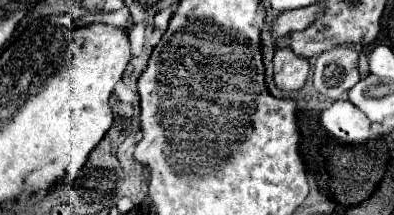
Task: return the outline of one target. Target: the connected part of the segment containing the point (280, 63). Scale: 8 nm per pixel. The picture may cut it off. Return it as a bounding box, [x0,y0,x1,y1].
[273,47,309,91]

